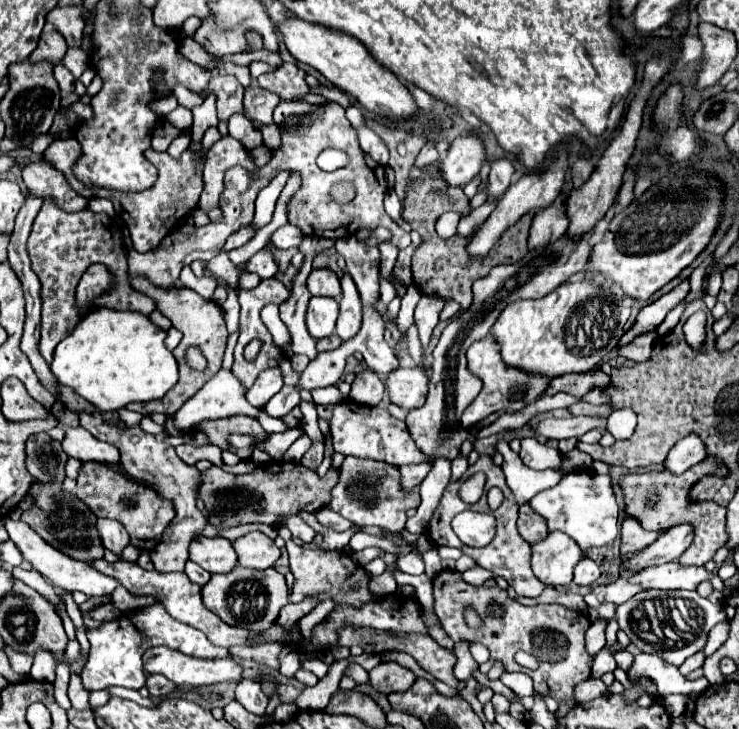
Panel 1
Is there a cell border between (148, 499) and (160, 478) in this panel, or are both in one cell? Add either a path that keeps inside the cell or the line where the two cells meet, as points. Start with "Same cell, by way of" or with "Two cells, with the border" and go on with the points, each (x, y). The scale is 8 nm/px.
Two cells, with the border (121, 469), (130, 478), (152, 487), (163, 499), (166, 499), (166, 502), (171, 502), (175, 510), (175, 518), (165, 529), (161, 542), (150, 552)

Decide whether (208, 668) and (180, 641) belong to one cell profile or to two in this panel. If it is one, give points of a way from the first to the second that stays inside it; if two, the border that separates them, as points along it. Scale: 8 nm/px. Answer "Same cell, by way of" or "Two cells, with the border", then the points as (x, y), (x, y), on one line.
Two cells, with the border (144, 657), (148, 650), (153, 650), (155, 647), (160, 646), (168, 647), (170, 650), (180, 651), (182, 654), (202, 660), (224, 659), (230, 656)

